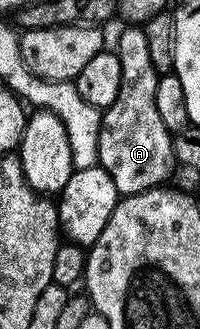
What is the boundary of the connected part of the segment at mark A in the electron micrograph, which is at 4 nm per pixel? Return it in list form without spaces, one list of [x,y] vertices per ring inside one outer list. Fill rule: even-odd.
[[[128,26],[125,29],[114,45],[114,51],[122,62],[122,86],[118,86],[118,98],[114,98],[112,105],[103,109],[98,138],[99,167],[105,168],[110,174],[121,197],[137,196],[139,192],[149,192],[151,188],[161,187],[167,181],[164,179],[172,172],[172,164],[177,163],[173,133],[168,132],[166,126],[162,126],[162,118],[158,115],[158,106],[154,102],[160,76],[150,62],[146,34],[140,26]]]

